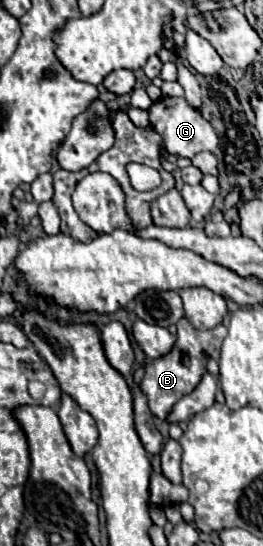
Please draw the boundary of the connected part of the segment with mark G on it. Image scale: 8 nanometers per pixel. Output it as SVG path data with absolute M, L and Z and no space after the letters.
M164 96L156 102L152 102L148 114L150 114L150 124L162 134L166 150L170 154L178 154L180 158L194 158L198 152L216 152L218 134L202 118L202 114L198 114L192 106L188 106L188 102L184 98Z

